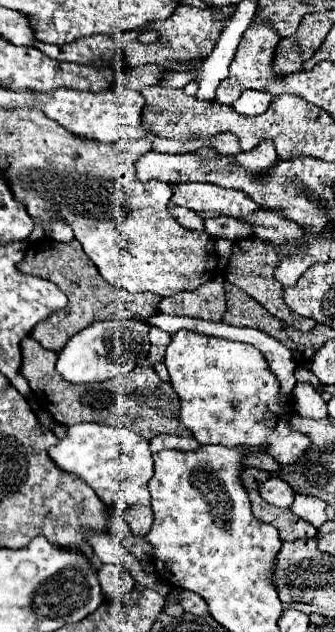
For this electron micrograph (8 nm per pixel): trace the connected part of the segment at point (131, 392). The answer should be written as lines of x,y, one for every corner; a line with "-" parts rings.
24,337
20,341
20,351
22,351
20,373
28,377
36,403
42,409
46,409
58,423
68,427
80,421
94,421
94,423
132,429
144,439
152,439
160,433
192,437
192,433
178,421
178,411
180,411
178,395
172,391
170,383
164,383
156,375
152,367
136,367
132,373
104,383
72,385
56,373
58,355
44,349
40,343
36,343
36,339

